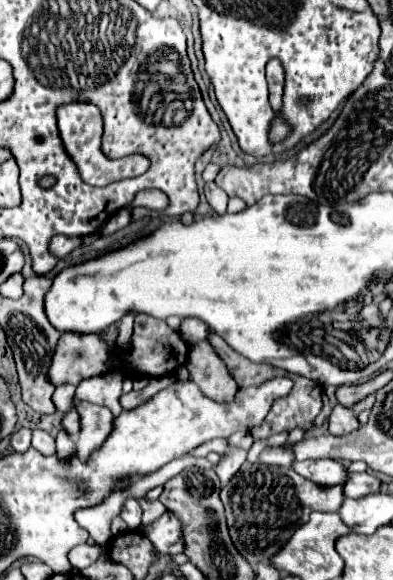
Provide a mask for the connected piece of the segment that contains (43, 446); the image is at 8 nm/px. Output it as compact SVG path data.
M40 428L34 430L32 446L34 446L38 452L42 452L42 454L54 454L54 452L56 452L56 448L54 448L54 438L52 438L46 430L40 430Z

